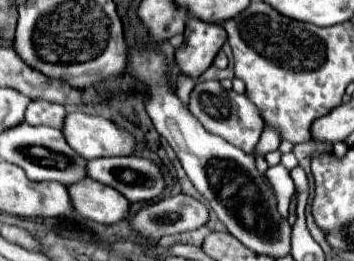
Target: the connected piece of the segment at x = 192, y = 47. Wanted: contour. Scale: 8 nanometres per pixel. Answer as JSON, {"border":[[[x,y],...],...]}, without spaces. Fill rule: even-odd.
{"border":[[[188,18],[184,44],[176,50],[176,68],[190,76],[202,76],[214,62],[218,50],[226,42],[226,32],[218,24],[206,24],[196,18]]]}

